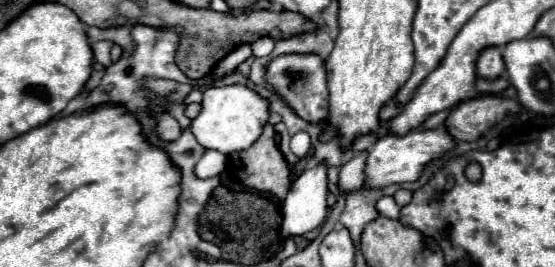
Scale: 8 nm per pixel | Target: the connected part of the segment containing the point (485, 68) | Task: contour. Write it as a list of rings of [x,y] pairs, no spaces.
[[[484,48],[480,54],[478,54],[478,60],[476,60],[476,68],[478,68],[478,76],[480,78],[486,78],[486,80],[494,80],[498,78],[506,68],[504,68],[504,60],[502,60],[502,54],[500,54],[500,48]]]

